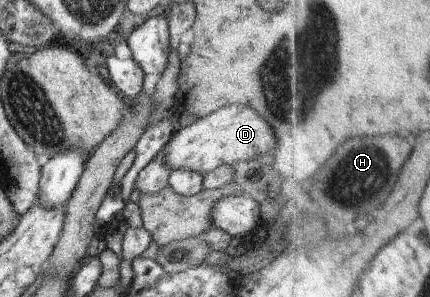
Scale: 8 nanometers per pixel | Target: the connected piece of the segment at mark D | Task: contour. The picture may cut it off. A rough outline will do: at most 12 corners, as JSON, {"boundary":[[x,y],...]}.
{"boundary":[[225,106],[174,132],[170,172],[265,160],[275,144],[255,109]]}

